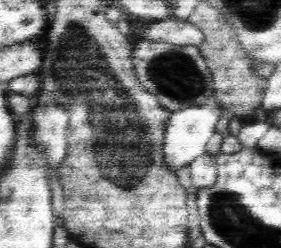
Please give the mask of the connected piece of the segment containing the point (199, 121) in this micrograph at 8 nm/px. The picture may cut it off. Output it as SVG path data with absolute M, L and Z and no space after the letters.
M210 95L205 102L200 105L187 106L186 108L172 112L164 135L162 145L163 159L166 166L172 173L179 171L181 167L188 166L196 157L203 155L207 149L207 142L215 132L215 125L221 117L225 115L214 95Z

